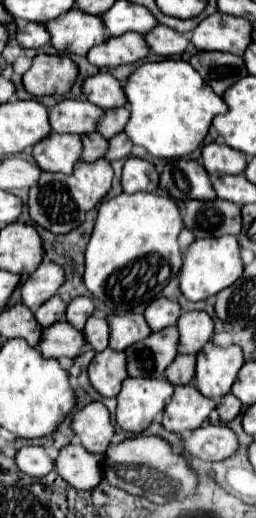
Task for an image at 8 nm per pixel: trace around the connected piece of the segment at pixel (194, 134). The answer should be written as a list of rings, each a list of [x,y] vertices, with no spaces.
[[[181,59],[143,63],[129,75],[123,91],[131,111],[123,131],[133,145],[163,159],[179,159],[195,151],[205,139],[213,117],[227,111],[225,101],[211,91],[187,61]]]

